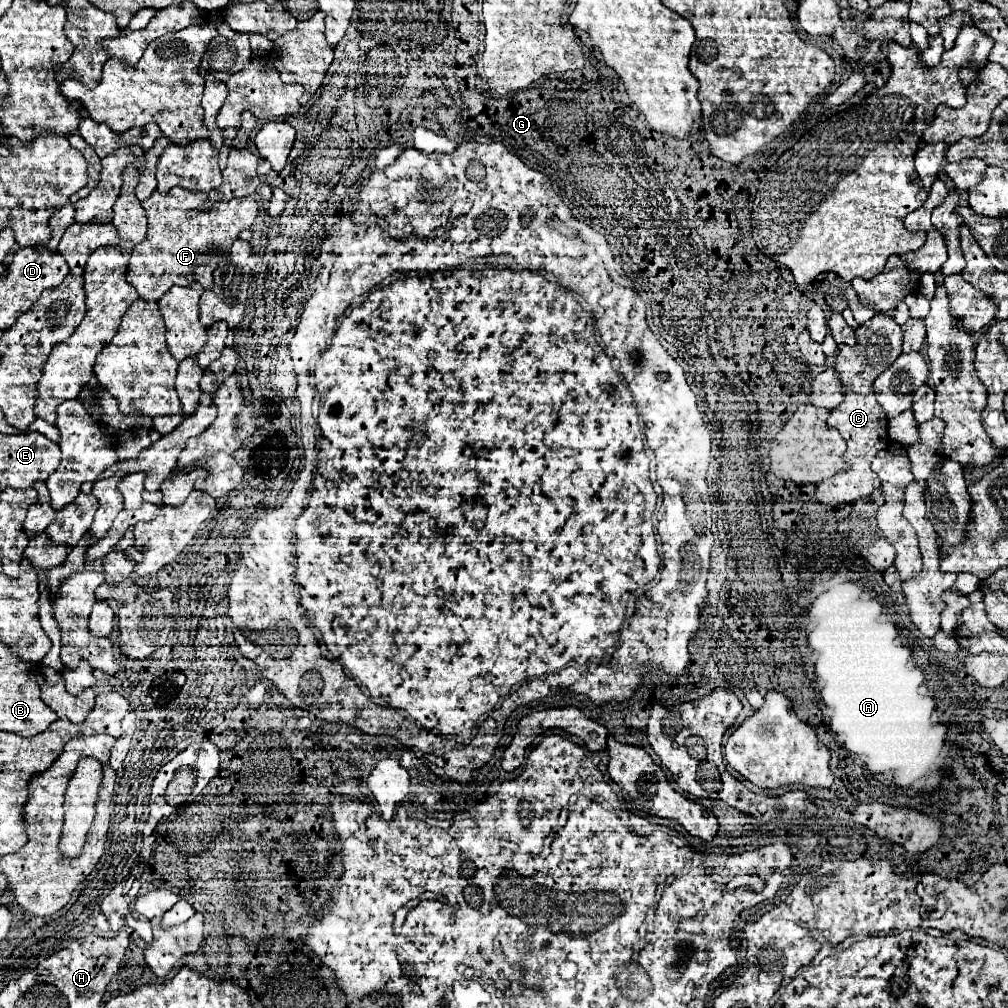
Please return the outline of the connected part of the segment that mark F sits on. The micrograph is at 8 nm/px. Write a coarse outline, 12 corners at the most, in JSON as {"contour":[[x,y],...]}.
{"contour":[[173,187],[143,201],[145,239],[127,283],[157,303],[173,285],[213,285],[253,197]]}

